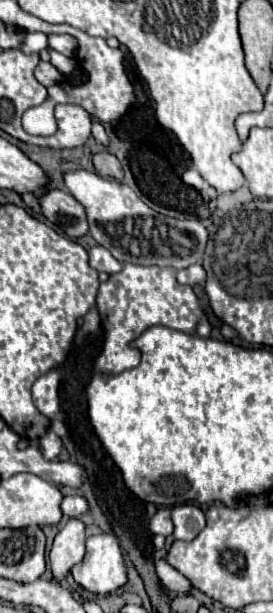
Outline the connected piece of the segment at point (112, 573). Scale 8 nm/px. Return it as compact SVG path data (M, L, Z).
M99 533L93 537L87 537L87 553L83 557L81 563L77 563L71 569L71 575L75 579L75 583L79 587L83 587L85 591L93 593L93 595L107 595L113 593L115 589L123 587L127 577L125 577L125 563L119 551L119 543L115 539L115 535L111 533Z

